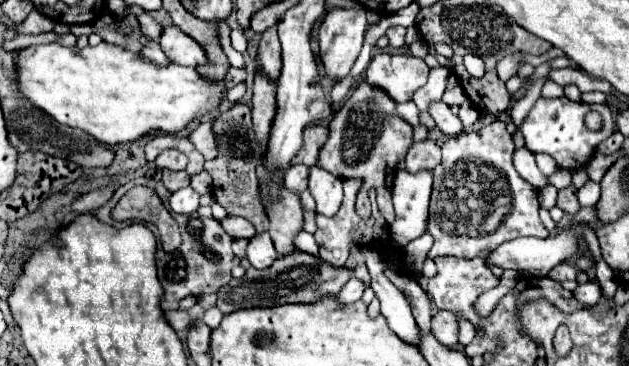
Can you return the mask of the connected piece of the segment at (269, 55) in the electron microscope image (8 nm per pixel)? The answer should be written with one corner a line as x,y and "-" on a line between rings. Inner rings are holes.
272,26
262,32
260,48
256,54
256,68
260,68
268,76
272,76
272,80
276,80
280,76
280,66
282,66
280,64
280,42
276,34
276,26

